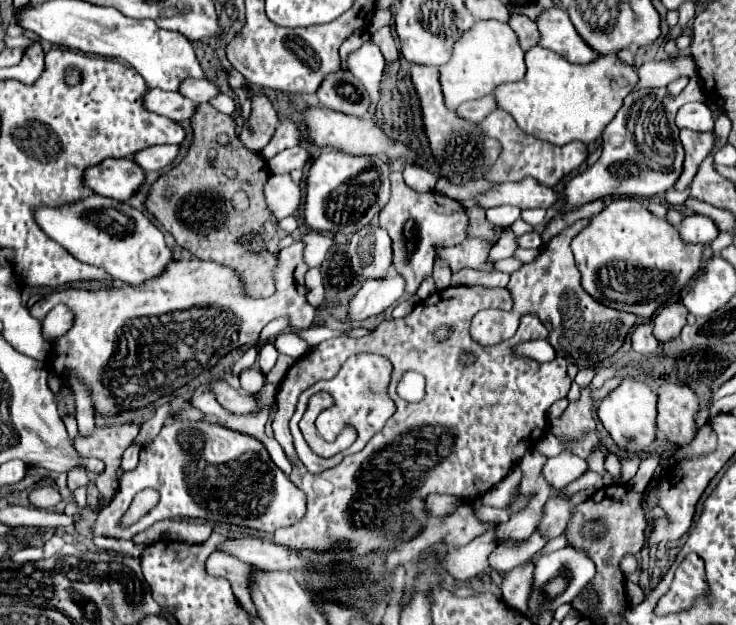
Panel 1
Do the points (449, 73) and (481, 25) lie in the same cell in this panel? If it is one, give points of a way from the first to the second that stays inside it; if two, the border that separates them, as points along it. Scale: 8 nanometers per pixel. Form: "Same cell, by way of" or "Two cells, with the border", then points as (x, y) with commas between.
Same cell, by way of (469, 49)

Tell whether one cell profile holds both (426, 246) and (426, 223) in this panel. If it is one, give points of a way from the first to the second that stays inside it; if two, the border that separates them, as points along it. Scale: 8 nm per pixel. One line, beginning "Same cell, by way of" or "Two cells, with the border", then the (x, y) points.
Same cell, by way of (425, 235)

